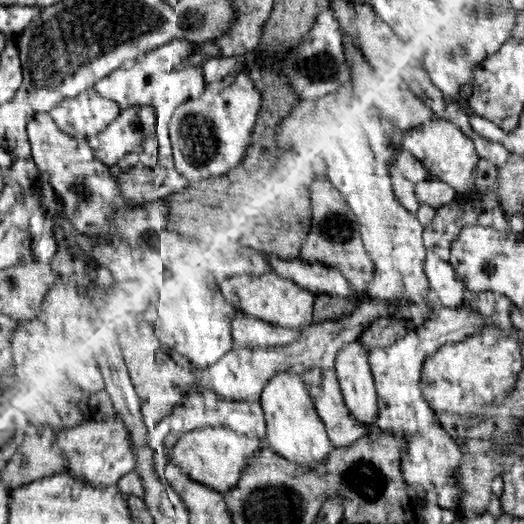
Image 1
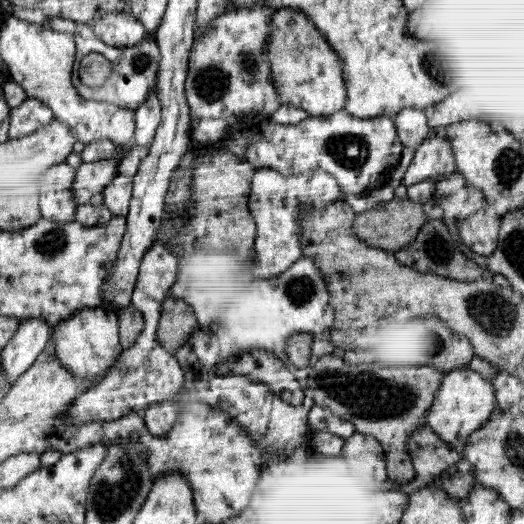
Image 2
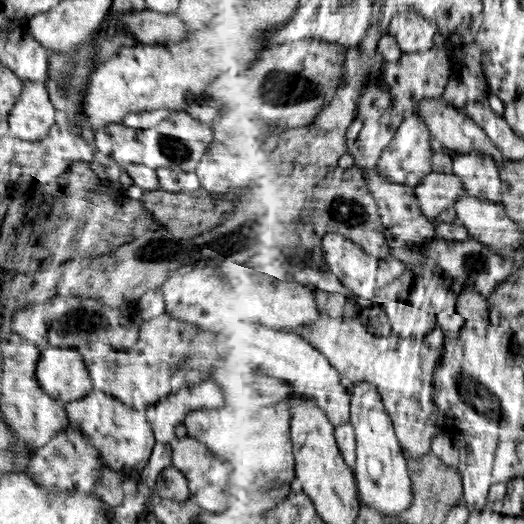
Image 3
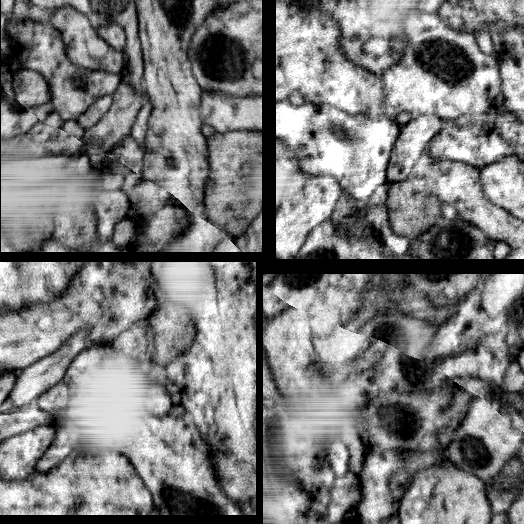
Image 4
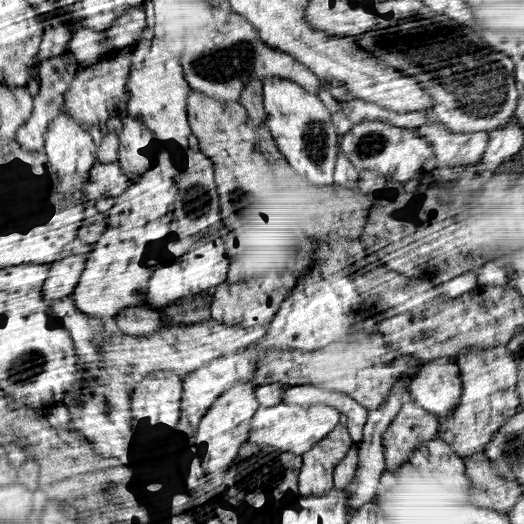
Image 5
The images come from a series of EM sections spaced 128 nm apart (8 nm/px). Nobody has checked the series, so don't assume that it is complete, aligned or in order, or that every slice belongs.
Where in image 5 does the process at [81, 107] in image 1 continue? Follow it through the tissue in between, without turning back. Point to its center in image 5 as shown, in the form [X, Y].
[462, 149]

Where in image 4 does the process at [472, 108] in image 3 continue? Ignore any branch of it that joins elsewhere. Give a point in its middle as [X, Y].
[31, 91]

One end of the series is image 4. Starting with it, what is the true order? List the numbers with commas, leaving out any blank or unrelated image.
4, 2, 3, 5, 1

